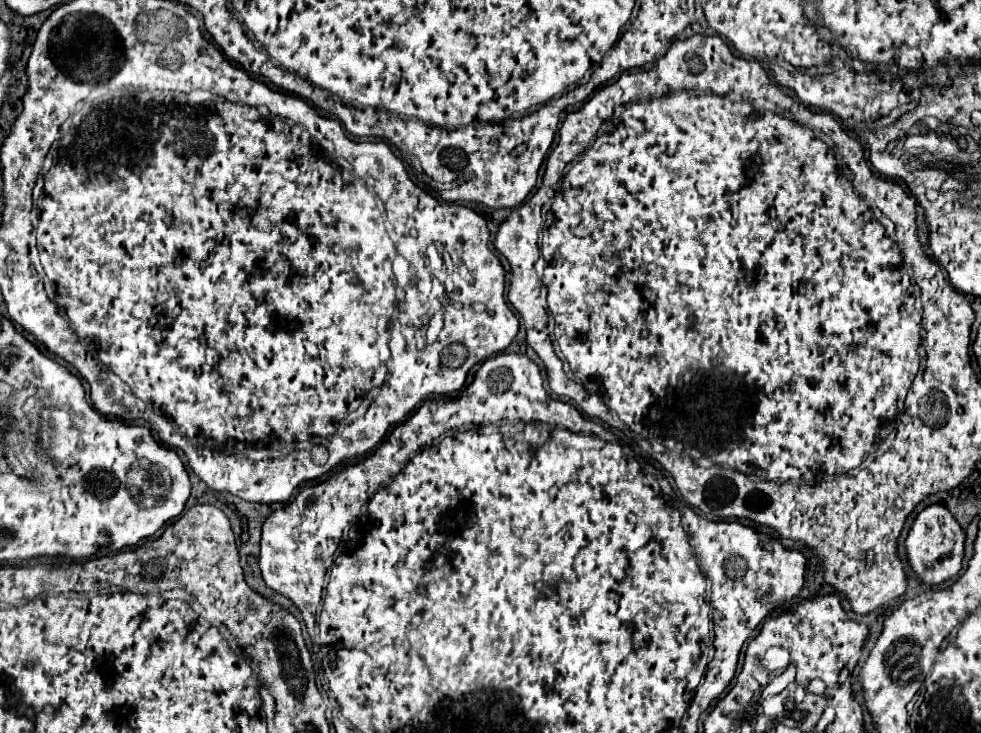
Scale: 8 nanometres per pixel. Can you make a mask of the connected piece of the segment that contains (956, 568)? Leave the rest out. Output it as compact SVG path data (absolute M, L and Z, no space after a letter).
M932 504L932 506L926 506L916 516L906 536L906 556L920 584L934 586L934 584L954 578L960 572L962 558L964 558L964 532L946 506Z

